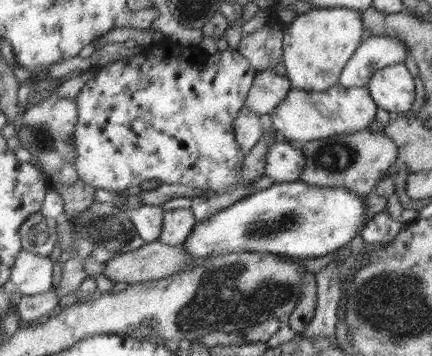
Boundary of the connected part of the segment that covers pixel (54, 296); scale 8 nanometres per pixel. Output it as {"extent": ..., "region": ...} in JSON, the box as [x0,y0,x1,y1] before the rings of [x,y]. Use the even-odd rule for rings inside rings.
{"extent":[16,288,62,325],"region":[[[58,288],[37,295],[22,296],[16,307],[21,324],[32,325],[48,318],[53,309],[59,305],[62,296],[58,293]]]}

